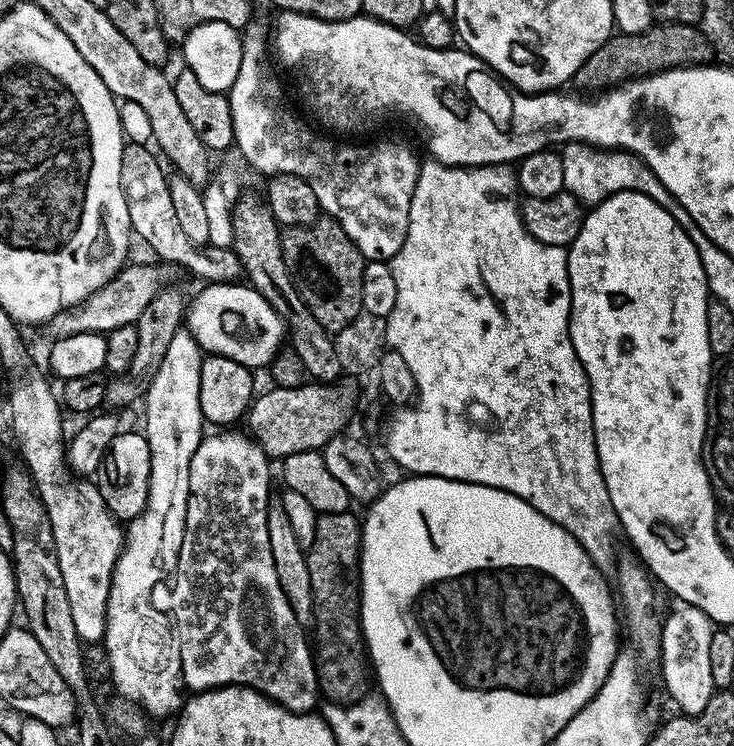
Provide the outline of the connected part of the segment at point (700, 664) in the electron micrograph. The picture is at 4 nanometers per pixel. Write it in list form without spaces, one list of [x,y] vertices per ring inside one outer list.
[[[680,604],[663,617],[660,625],[660,659],[658,667],[664,675],[664,688],[668,696],[686,716],[697,716],[706,710],[706,702],[718,689],[710,668],[710,640],[714,631],[712,619],[702,610],[689,604]]]

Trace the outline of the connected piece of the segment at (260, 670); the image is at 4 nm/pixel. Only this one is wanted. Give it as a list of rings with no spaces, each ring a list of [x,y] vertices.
[[[220,430],[217,436],[212,434],[205,435],[204,439],[200,441],[198,450],[194,450],[194,458],[190,458],[190,494],[188,495],[188,509],[186,510],[186,526],[184,527],[184,537],[182,538],[182,550],[180,551],[180,557],[176,563],[176,571],[174,573],[174,579],[172,584],[172,612],[170,611],[170,623],[176,633],[176,645],[178,646],[178,654],[180,655],[180,661],[182,662],[182,678],[184,679],[184,688],[191,690],[193,693],[204,692],[208,688],[225,688],[228,684],[242,684],[246,688],[253,688],[255,692],[261,692],[264,696],[269,696],[270,699],[276,704],[280,704],[286,710],[291,712],[299,712],[301,714],[308,714],[313,711],[312,708],[316,704],[316,699],[321,699],[322,693],[320,690],[320,680],[316,677],[316,661],[314,659],[313,649],[310,647],[310,640],[304,636],[300,636],[302,632],[302,626],[294,618],[294,610],[290,610],[290,602],[286,602],[286,594],[282,594],[282,586],[278,586],[278,570],[274,570],[274,558],[270,555],[270,534],[266,534],[266,514],[268,513],[268,502],[270,499],[270,493],[268,493],[268,487],[272,484],[272,472],[268,469],[270,464],[270,457],[263,452],[260,445],[252,439],[251,435],[243,434],[239,436],[238,433],[232,432],[236,430]]]

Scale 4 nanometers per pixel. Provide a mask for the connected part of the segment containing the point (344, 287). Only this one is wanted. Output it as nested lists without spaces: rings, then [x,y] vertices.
[[[321,218],[313,224],[284,228],[280,245],[301,298],[329,334],[340,332],[362,311],[363,254],[350,242],[346,230],[336,220]]]

